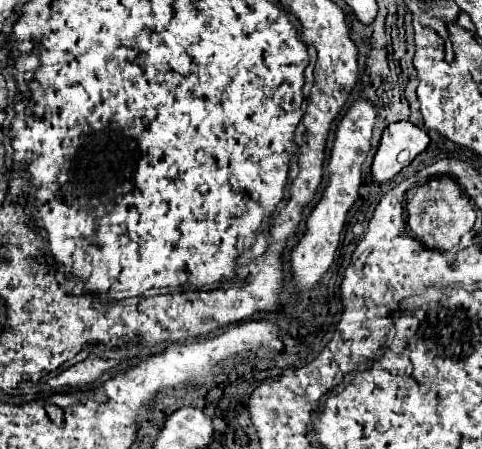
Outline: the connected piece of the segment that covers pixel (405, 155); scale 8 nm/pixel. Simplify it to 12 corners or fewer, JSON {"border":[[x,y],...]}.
{"border":[[401,120],[383,132],[373,178],[391,180],[429,146],[429,134]]}

